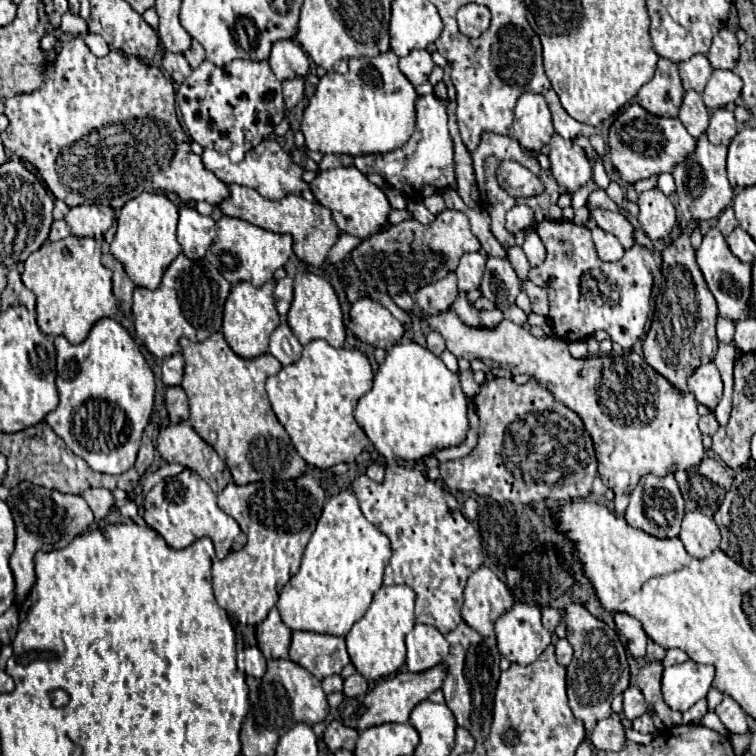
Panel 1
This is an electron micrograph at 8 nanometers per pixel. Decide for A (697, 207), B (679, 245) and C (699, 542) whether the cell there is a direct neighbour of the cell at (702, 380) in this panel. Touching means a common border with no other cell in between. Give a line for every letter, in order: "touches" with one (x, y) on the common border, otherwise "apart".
A: apart
B: touches (693, 371)
C: apart

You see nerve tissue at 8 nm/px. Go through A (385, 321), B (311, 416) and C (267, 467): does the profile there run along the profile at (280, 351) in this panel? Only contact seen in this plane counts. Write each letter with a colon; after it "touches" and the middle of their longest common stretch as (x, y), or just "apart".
A: apart
B: touches (296, 360)
C: touches (275, 358)

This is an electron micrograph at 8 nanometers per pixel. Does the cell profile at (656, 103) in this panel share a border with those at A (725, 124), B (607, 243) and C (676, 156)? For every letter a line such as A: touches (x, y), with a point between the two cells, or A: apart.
A: apart
B: apart
C: touches (653, 113)

